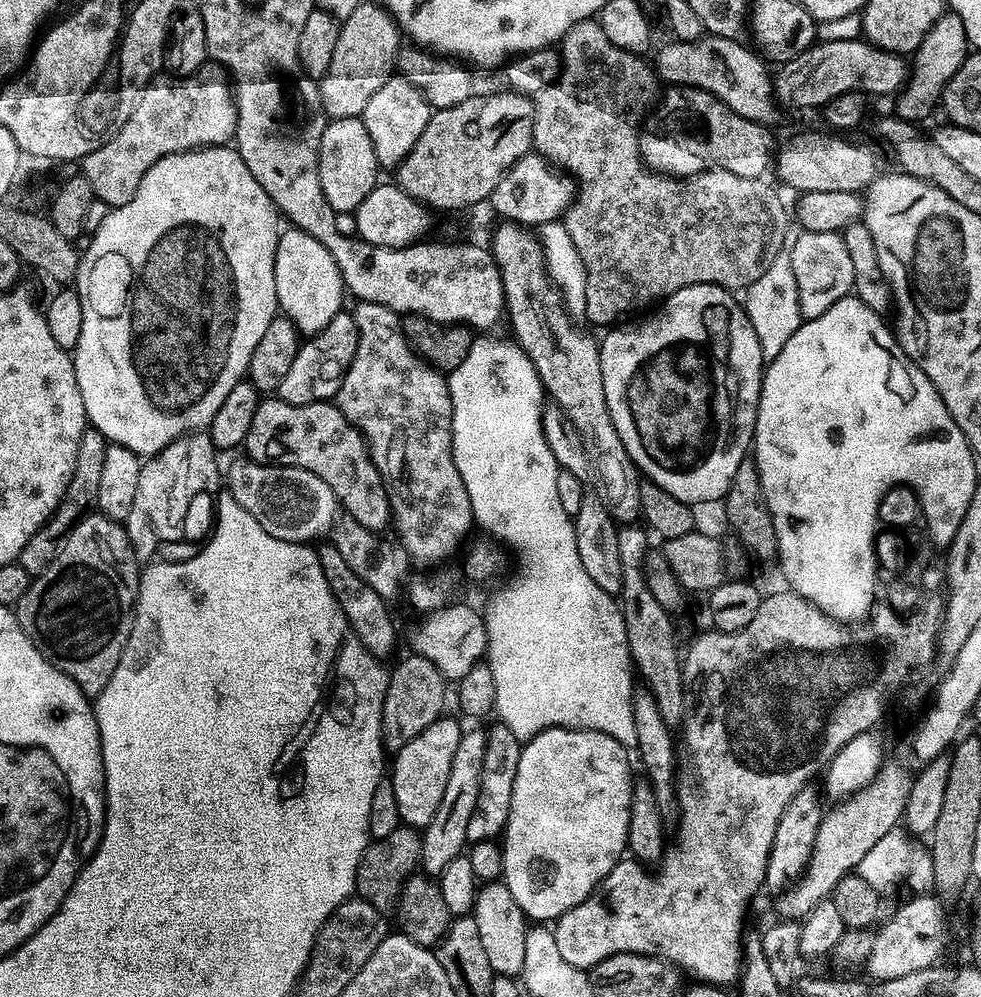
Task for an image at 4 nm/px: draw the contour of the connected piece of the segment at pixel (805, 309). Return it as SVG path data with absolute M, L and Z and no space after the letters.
M801 231L799 235L790 244L790 266L794 266L794 282L798 282L801 317L804 320L813 320L826 314L826 310L830 310L834 302L853 291L856 275L841 233Z

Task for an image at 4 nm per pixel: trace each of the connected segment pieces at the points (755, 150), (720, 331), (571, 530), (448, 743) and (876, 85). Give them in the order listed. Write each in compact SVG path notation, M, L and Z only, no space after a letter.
M672 86L667 90L669 92L665 94L664 101L662 96L654 111L647 117L640 134L640 157L652 171L663 172L665 176L693 176L710 168L721 168L742 178L759 180L765 175L763 172L767 168L769 171L773 167L774 144L772 148L772 136L765 125L734 114L726 105L717 102L709 92L704 92L701 88Z
M695 284L678 290L659 305L660 312L640 320L637 324L628 324L625 328L613 327L599 341L600 361L602 362L602 390L606 390L606 406L610 410L610 418L614 422L614 430L618 430L618 438L622 438L622 446L626 446L626 454L636 463L637 469L651 483L656 484L666 494L678 498L683 504L697 506L708 504L711 500L723 501L728 487L738 470L739 463L749 455L756 434L756 407L760 401L760 381L764 378L766 361L762 358L762 346L758 346L758 334L754 334L754 326L743 303L736 300L731 291L720 288L716 284Z
M480 342L473 343L472 349L466 356L466 360L462 362L453 372L447 373L446 379L448 381L448 389L450 390L450 398L452 399L452 453L454 454L454 466L458 466L458 474L462 478L462 482L466 486L466 494L472 503L472 518L476 521L490 535L496 540L501 540L508 548L513 548L516 551L516 560L520 565L516 568L516 577L509 582L505 588L500 588L492 596L492 601L488 604L488 609L483 609L482 615L484 617L484 625L486 626L486 634L488 635L488 650L486 653L486 663L490 668L490 672L494 678L494 694L496 695L495 715L498 717L499 723L502 723L510 729L514 734L514 738L518 738L521 742L533 740L535 736L542 730L547 728L578 728L585 732L601 732L610 738L614 738L618 743L623 744L625 749L632 750L636 747L636 739L638 738L638 730L634 730L634 710L632 709L632 697L634 695L634 687L632 688L632 676L634 680L634 665L632 656L628 653L628 639L626 638L626 622L624 621L624 614L621 605L614 599L613 593L604 592L598 586L594 586L594 582L590 579L590 574L586 574L586 569L582 567L582 562L578 558L578 542L576 541L576 526L573 517L566 514L566 510L562 510L562 502L558 502L558 474L561 469L556 463L554 454L548 448L548 443L544 437L544 425L542 423L542 405L546 400L546 393L544 386L540 382L540 375L534 370L534 366L530 362L530 358L521 350L519 344L509 342L509 344L480 344Z
M441 718L435 720L418 738L410 738L402 750L395 753L390 764L390 782L394 786L394 798L398 798L398 814L409 828L423 830L428 827L430 818L442 802L442 793L446 791L446 782L450 779L450 766L454 762L454 753L458 751L458 742L462 727L456 720Z
M863 38L854 40L820 40L807 48L798 58L787 61L780 73L774 76L774 92L784 104L792 108L816 108L830 103L838 94L847 92L862 92L869 97L888 96L899 93L906 81L906 60L905 57L895 52L883 52L874 44L869 44Z

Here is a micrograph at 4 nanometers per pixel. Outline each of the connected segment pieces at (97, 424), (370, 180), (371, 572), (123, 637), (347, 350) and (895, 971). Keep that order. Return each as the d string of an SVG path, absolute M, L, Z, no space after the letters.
M213 146L210 148L197 148L191 152L170 154L169 156L164 156L158 162L154 162L154 166L150 166L146 178L142 178L142 186L138 186L138 194L134 194L134 198L130 198L130 202L126 202L121 208L111 209L108 217L91 233L89 248L82 252L80 266L76 271L76 279L74 281L74 290L79 294L82 302L82 334L79 336L76 347L71 353L71 358L74 374L78 378L78 390L82 394L82 402L88 415L88 424L100 431L105 440L122 445L122 447L130 450L138 457L153 458L159 455L168 445L180 439L181 436L189 435L197 430L207 429L208 425L212 423L212 419L218 414L222 402L226 402L226 394L230 394L230 390L234 390L234 386L239 380L245 379L248 363L254 354L254 346L258 346L258 342L262 342L262 334L266 334L266 326L270 326L270 322L278 315L274 262L276 261L276 251L278 250L278 242L282 231L280 220L282 221L282 216L275 202L268 197L266 190L262 190L262 186L258 186L254 174L250 174L246 162L242 162L240 153L236 151L235 147Z
M354 118L333 119L328 129L322 134L320 147L320 177L322 190L326 194L326 202L337 213L355 213L355 210L370 193L375 190L382 169L376 161L374 142L370 142L370 134L366 130L363 119Z
M242 460L242 462L234 463L229 472L227 469L226 488L228 494L254 517L272 538L278 538L279 541L290 541L291 544L312 544L315 542L333 544L342 558L345 559L346 566L349 566L350 570L354 571L358 578L362 578L372 590L377 591L382 599L394 602L399 594L401 597L407 581L406 574L408 568L410 569L408 552L396 544L382 550L377 533L366 530L360 522L349 515L343 509L340 500L334 494L334 490L331 490L330 486L316 474L302 470L300 467L278 467L259 464L256 461Z
M89 514L77 522L74 530L70 530L54 562L50 562L42 575L33 579L28 593L15 605L16 620L24 633L32 639L32 645L58 671L68 675L89 698L100 695L126 650L126 642L136 617L141 575L142 564L132 549L127 527L108 516Z
M341 310L323 331L301 343L294 358L294 366L290 366L290 374L286 374L286 378L282 380L279 399L285 400L287 404L319 404L331 401L338 394L346 374L352 369L359 341L355 315L351 311Z
M916 894L911 899L913 900L909 904L902 905L888 921L885 919L879 925L880 936L878 932L873 943L873 952L866 963L866 969L873 976L873 981L902 978L902 974L914 974L914 970L935 968L943 961L940 959L943 958L944 947L948 944L945 901L936 894Z

